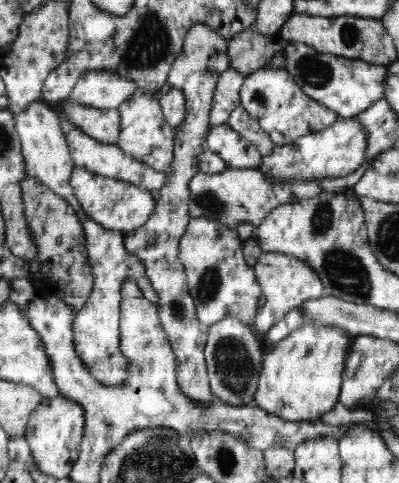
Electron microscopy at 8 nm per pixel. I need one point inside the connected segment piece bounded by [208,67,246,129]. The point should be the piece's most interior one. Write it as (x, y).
(226, 97)

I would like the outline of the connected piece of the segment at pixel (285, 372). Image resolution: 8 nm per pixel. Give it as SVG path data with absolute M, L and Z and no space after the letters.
M306 319L301 328L264 356L254 393L256 406L288 422L316 421L328 415L339 402L344 361L351 342L352 336L342 329Z

